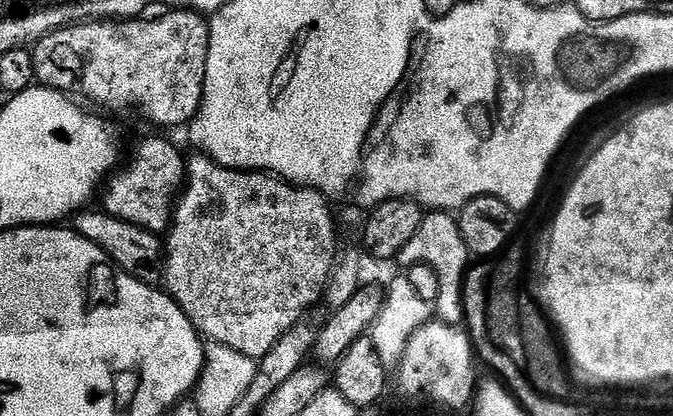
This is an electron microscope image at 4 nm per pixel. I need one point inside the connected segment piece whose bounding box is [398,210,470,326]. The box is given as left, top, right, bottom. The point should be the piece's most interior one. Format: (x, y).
(438, 244)

